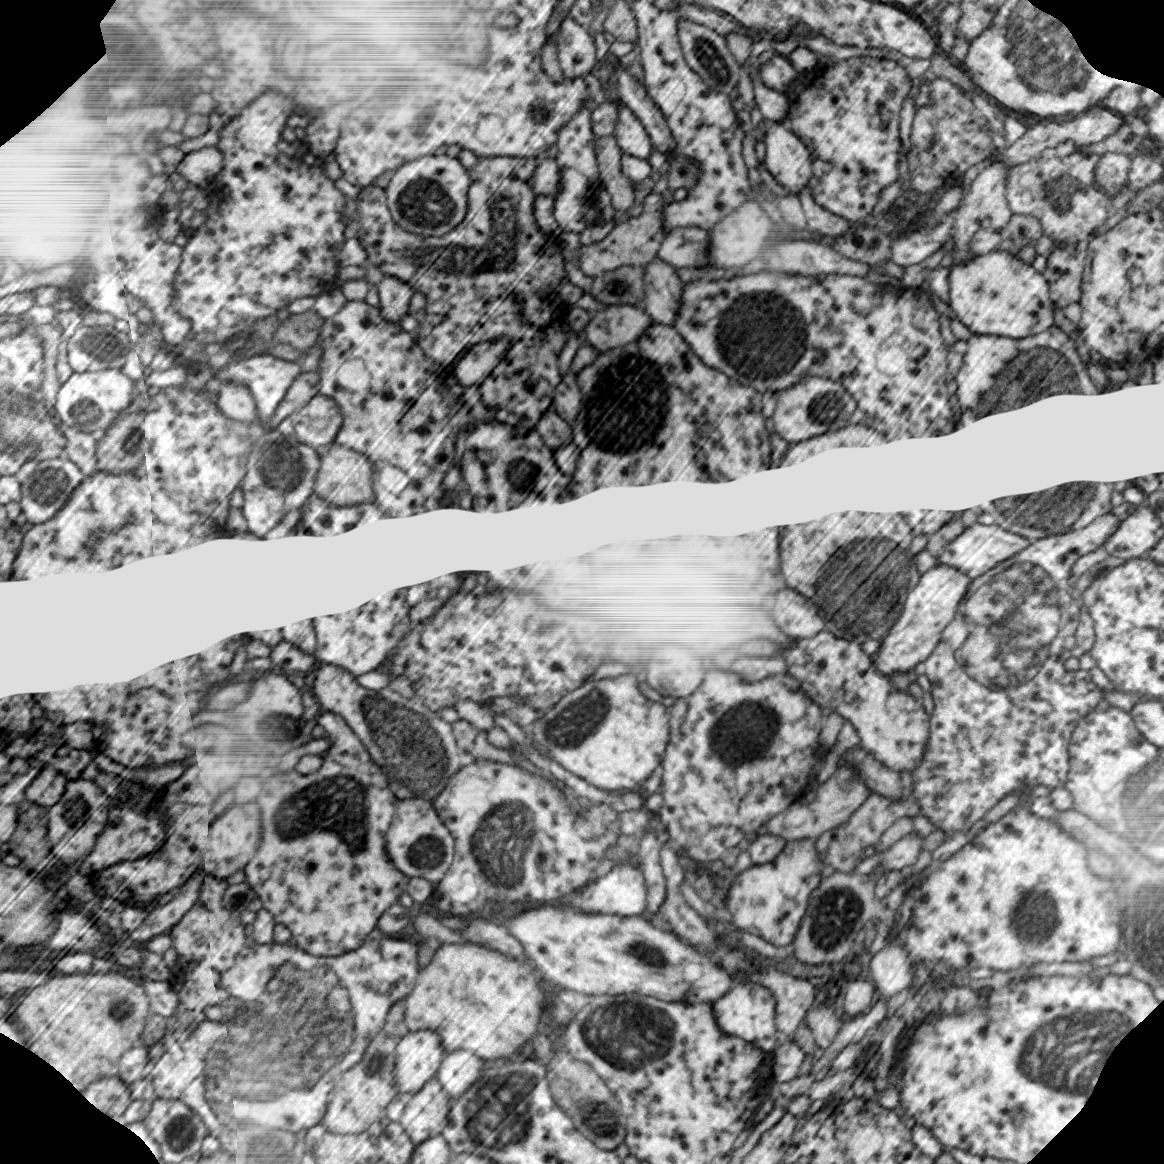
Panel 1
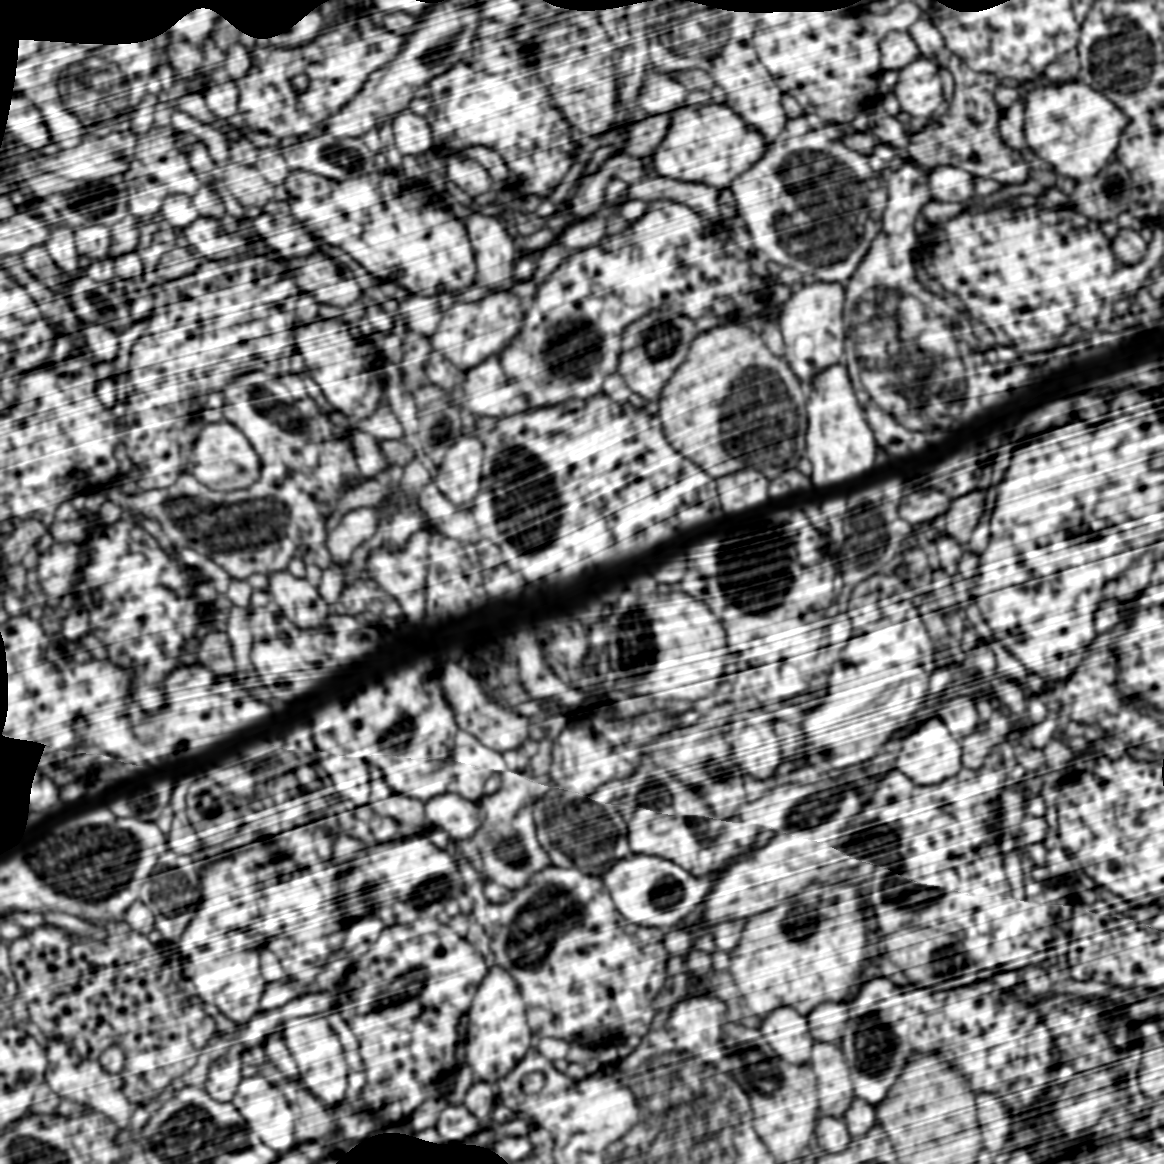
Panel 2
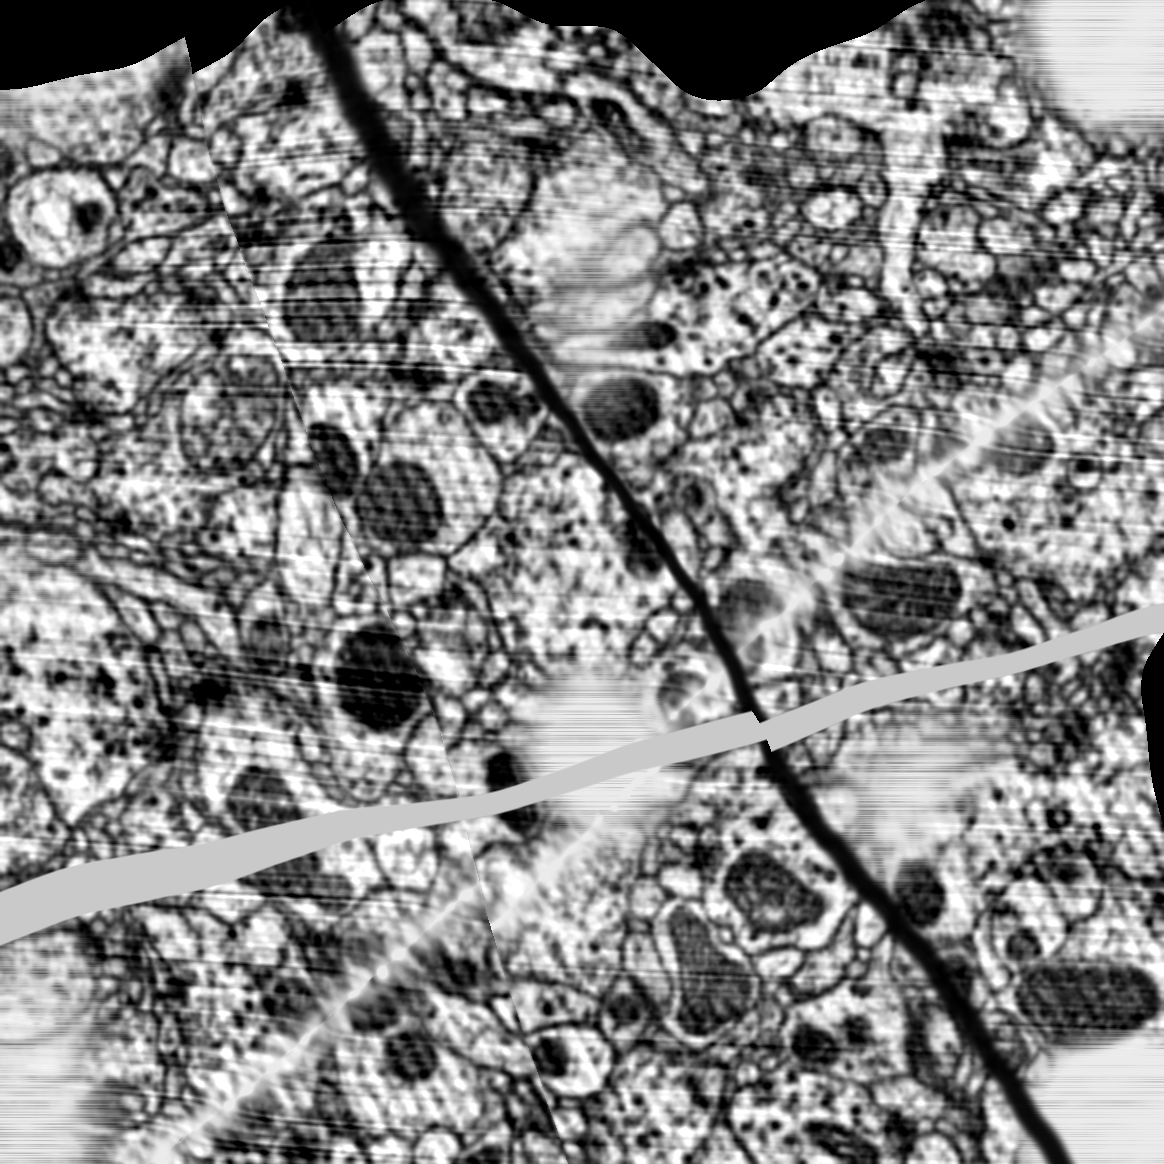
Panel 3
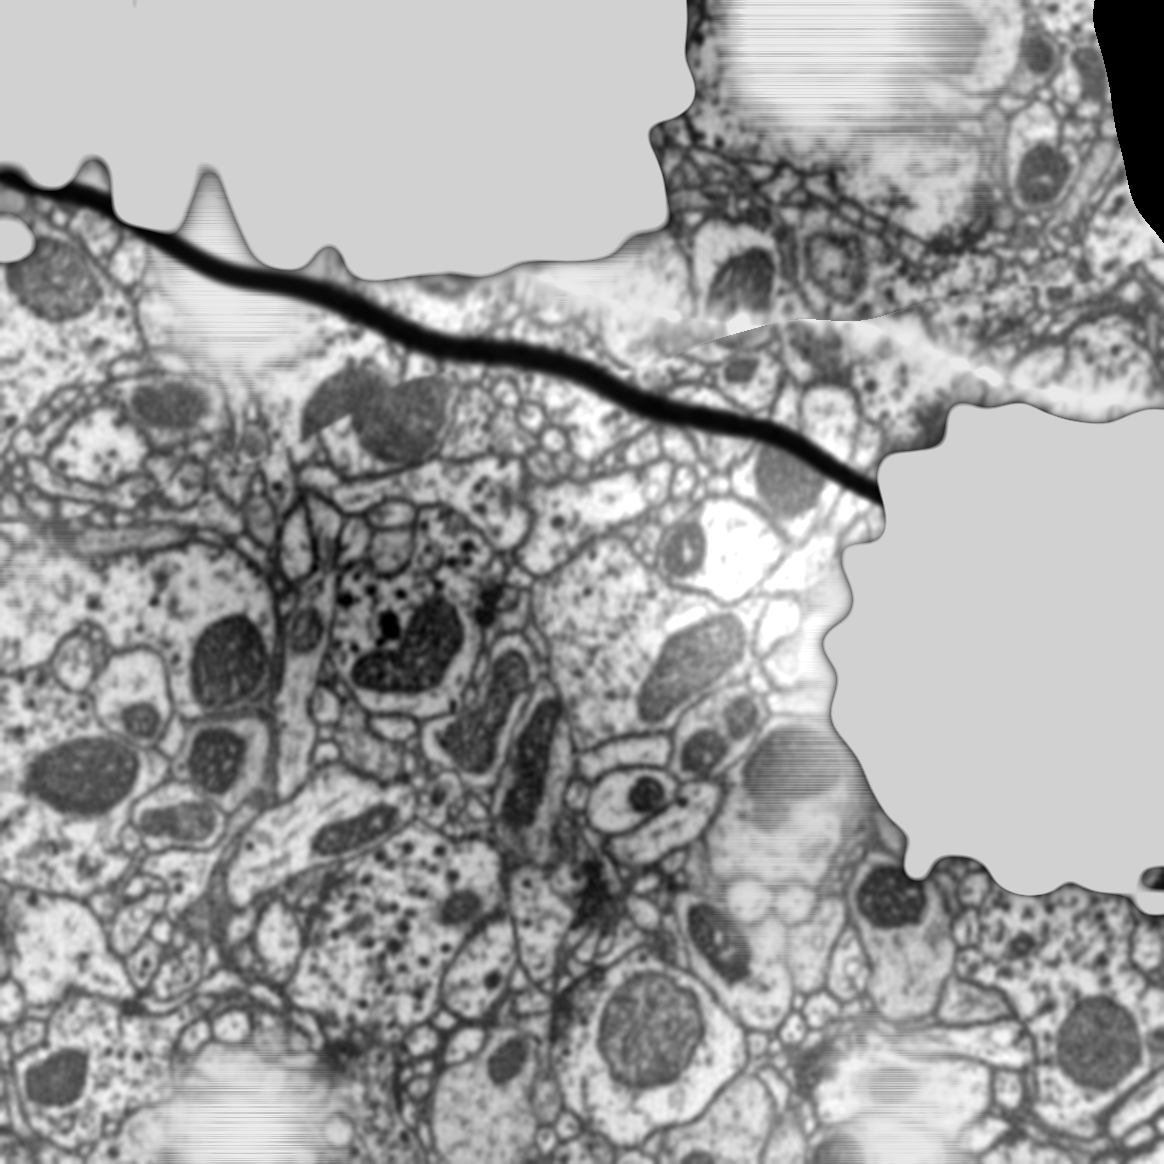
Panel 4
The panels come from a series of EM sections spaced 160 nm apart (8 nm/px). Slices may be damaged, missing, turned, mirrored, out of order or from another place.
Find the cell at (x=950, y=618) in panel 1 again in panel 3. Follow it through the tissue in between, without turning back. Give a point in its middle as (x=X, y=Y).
(x=309, y=527)

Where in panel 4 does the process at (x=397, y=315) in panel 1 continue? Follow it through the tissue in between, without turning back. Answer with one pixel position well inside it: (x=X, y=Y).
(x=306, y=634)

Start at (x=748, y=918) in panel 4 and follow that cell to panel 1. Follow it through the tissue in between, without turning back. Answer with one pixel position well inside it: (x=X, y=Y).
(x=418, y=1057)

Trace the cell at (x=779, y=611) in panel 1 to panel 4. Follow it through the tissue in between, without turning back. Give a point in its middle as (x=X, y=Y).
(x=754, y=379)

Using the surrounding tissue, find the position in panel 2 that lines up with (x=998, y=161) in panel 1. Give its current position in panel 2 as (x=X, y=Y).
(x=621, y=41)

